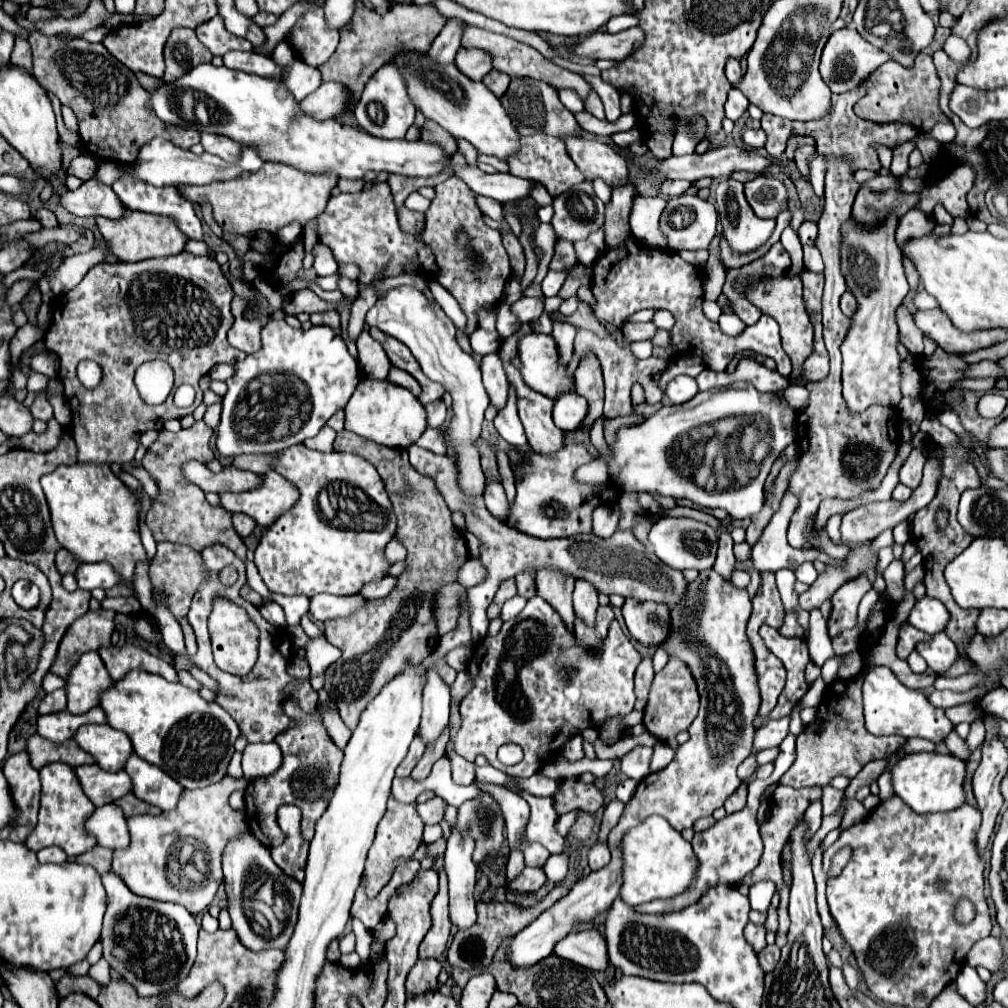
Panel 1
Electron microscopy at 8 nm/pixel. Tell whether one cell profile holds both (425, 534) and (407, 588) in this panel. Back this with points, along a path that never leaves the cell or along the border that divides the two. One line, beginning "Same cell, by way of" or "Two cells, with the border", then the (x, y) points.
Same cell, by way of (419, 561)

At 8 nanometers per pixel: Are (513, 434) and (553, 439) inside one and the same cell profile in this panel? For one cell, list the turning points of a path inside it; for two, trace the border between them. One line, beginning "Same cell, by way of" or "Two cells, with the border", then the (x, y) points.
Two cells, with the border (510, 385), (514, 386), (514, 389), (518, 396), (518, 415), (521, 419), (529, 446), (531, 447), (531, 452)

